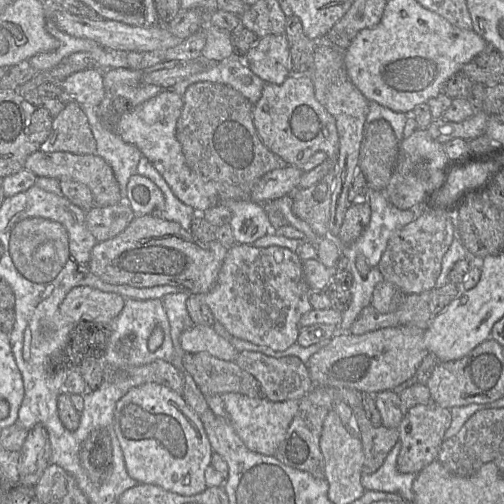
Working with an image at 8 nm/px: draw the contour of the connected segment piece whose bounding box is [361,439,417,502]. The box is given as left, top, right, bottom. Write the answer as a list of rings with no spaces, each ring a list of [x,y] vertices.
[[[398,441],[386,456],[381,467],[372,474],[363,474],[361,484],[365,490],[396,493],[403,500],[414,502],[413,483],[417,473],[401,473],[397,469],[397,457],[401,450]]]

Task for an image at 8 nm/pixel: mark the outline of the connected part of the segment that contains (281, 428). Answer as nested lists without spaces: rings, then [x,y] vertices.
[[[239,393],[221,395],[227,419],[245,446],[256,453],[272,456],[286,436],[288,427],[296,414],[300,400],[272,402],[267,398],[251,398]]]

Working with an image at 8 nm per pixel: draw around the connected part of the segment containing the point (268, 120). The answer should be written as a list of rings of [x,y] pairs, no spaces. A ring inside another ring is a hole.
[[[289,75],[280,85],[265,83],[260,99],[253,105],[253,123],[263,144],[272,153],[282,158],[287,166],[301,167],[319,151],[324,152],[333,164],[337,163],[339,136],[336,122],[316,99],[313,82],[309,75]]]

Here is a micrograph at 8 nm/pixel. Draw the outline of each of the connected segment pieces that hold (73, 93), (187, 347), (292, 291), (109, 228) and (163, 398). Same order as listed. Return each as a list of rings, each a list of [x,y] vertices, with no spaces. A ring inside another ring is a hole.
[[[86,69],[68,76],[62,82],[62,86],[69,100],[74,100],[79,105],[103,105],[105,98],[103,71]]]
[[[193,325],[184,330],[180,336],[181,348],[186,353],[208,353],[218,359],[234,362],[239,352],[224,338],[219,336],[212,326]]]
[[[235,244],[228,249],[214,287],[203,295],[214,319],[233,336],[255,345],[284,351],[297,342],[299,320],[312,310],[310,288],[303,274],[303,261],[296,252],[279,246],[257,248],[251,244]]]
[[[119,203],[91,208],[86,212],[85,223],[97,242],[101,242],[121,233],[135,216],[127,203]]]
[[[146,383],[141,386],[131,388],[116,403],[113,417],[113,429],[115,431],[116,437],[123,453],[126,471],[128,475],[138,484],[156,485],[166,491],[181,496],[194,496],[203,492],[207,488],[205,482],[205,470],[208,466],[211,465],[211,456],[213,454],[213,450],[211,448],[210,442],[199,416],[190,409],[181,394],[178,394],[165,386],[155,383]]]

